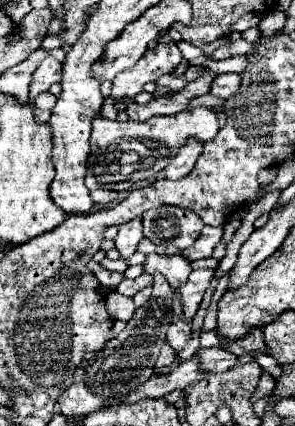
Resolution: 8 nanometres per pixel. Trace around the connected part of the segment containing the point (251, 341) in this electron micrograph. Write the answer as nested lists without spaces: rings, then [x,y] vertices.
[[[255,329],[255,331],[251,331],[247,337],[237,339],[237,341],[231,341],[231,343],[227,343],[225,347],[227,347],[231,353],[235,353],[237,357],[239,357],[239,355],[245,355],[245,353],[257,353],[257,351],[269,355],[269,347],[267,347],[267,343],[265,343],[265,337],[263,337],[263,331],[261,331],[261,329]]]

